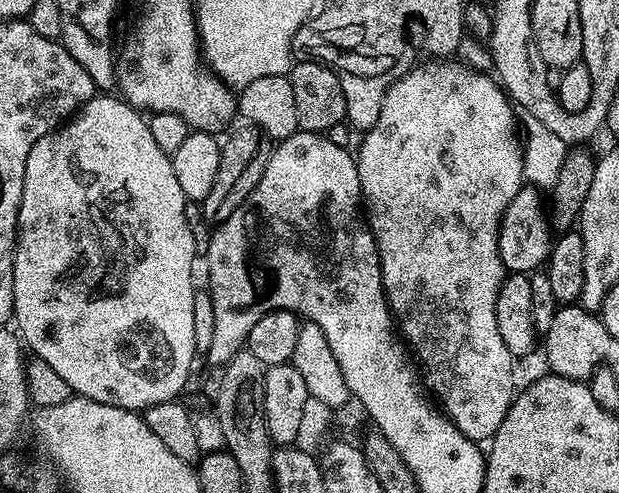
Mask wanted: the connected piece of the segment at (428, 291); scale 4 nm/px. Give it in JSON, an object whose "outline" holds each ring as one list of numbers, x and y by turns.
{"outline":[[432,58,427,62,417,63,415,67,404,73,401,80,392,81,390,90,382,102,382,114,378,114,378,122,374,122,369,132,363,133,361,140,364,141,360,144,360,152,355,153,362,204,366,209,368,227,372,230,376,249,380,255,380,273,384,283,384,294,388,297,388,307,392,309,399,331,410,345,418,364,420,359,419,367,422,369,423,379,431,395,438,401,439,407,443,409,448,419,456,423,458,430,462,430,466,438,477,442,491,441,498,426,502,426,502,418,506,418,512,405,512,397,518,388,518,383,516,384,515,378,512,377,514,358,510,350,506,350,506,342,502,342,502,334,498,334,496,313,498,290,506,275,502,254,498,248,500,224,506,214,506,206,510,206,514,194,518,194,518,190,526,180,524,148,521,137,520,140,516,137,516,116,512,110,514,111,514,104,509,99,508,93,489,73,476,72,456,58]]}

